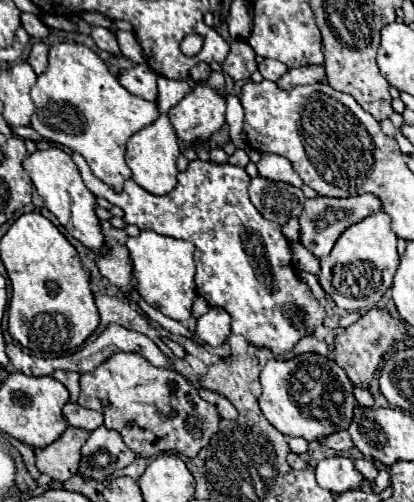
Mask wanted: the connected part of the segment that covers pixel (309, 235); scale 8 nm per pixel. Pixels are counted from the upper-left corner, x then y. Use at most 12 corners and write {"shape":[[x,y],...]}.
{"shape":[[372,194],[316,196],[300,214],[300,244],[326,258],[338,236],[380,210]]}

